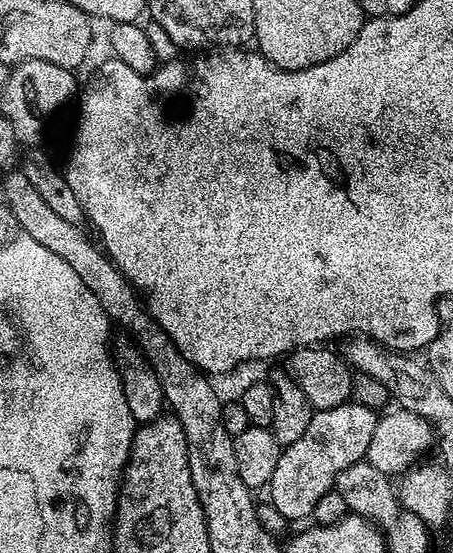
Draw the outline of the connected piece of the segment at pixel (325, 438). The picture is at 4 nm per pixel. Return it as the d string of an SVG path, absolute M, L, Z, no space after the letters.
M352 401L345 402L337 408L314 410L311 425L307 425L303 437L299 437L299 441L288 444L281 452L279 465L275 465L275 473L267 488L267 494L273 502L274 509L285 519L306 518L308 520L319 499L327 492L334 490L337 475L343 473L347 465L355 465L365 459L367 445L371 445L371 436L375 434L378 418L378 412Z

